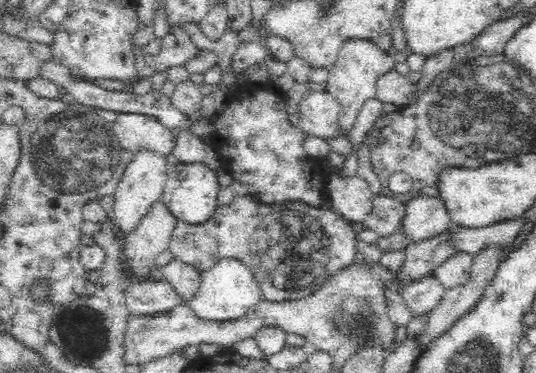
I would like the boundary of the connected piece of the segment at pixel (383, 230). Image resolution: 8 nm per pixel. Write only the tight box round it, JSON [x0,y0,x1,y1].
[360,193,406,237]

